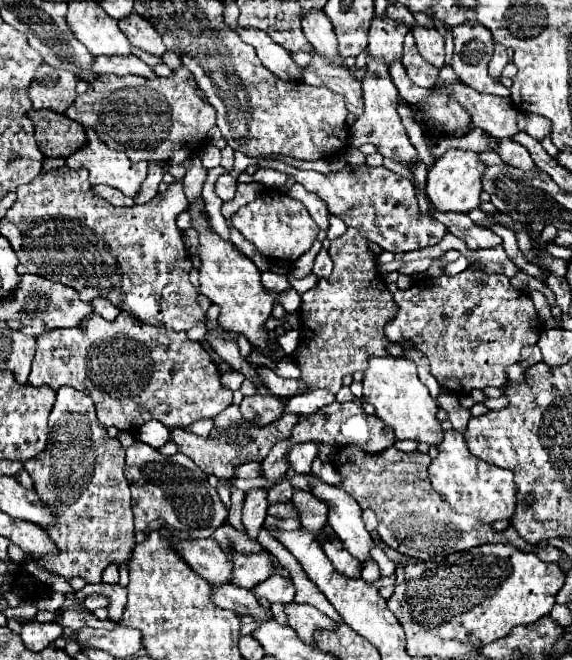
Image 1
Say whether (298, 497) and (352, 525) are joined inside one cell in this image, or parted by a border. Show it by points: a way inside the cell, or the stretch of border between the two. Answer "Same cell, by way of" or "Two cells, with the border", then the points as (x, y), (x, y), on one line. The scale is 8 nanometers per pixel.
Two cells, with the border (310, 492), (316, 499), (324, 502), (327, 507), (327, 527)

